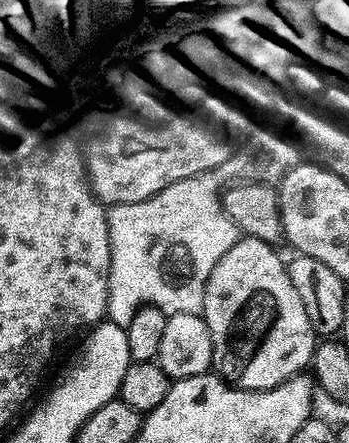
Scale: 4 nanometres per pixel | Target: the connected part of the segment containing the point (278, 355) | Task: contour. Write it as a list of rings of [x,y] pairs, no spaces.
[[[243,236],[234,246],[224,254],[221,262],[211,271],[207,279],[205,288],[205,298],[203,299],[202,315],[209,326],[209,334],[213,338],[213,358],[211,359],[214,371],[222,376],[228,384],[245,390],[269,390],[276,388],[281,382],[289,378],[300,375],[310,365],[311,360],[315,357],[315,346],[317,337],[313,326],[309,322],[309,314],[305,314],[305,302],[301,302],[301,294],[297,294],[297,289],[293,287],[293,282],[287,273],[287,265],[284,257],[279,257],[274,247],[265,242],[261,242],[252,236]]]

